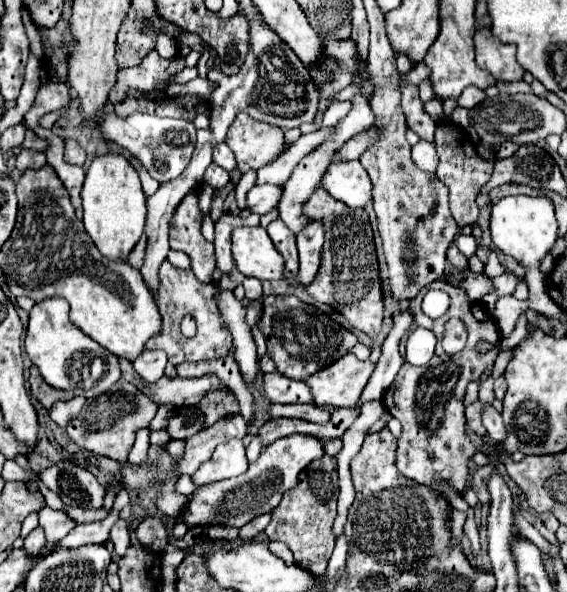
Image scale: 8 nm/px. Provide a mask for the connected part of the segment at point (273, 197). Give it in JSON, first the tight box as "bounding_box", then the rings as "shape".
{"bounding_box":[247,185,283,215],"shape":[[[255,185],[247,193],[247,207],[257,215],[265,215],[279,207],[281,197],[283,197],[283,189],[277,185]]]}

